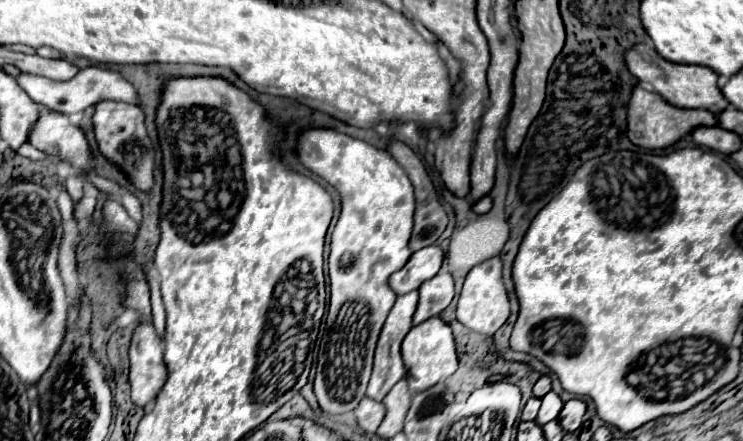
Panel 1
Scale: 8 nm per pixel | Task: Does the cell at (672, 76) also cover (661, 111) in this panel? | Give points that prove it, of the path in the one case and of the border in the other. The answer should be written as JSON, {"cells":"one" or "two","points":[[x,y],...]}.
{"cells":"two","points":[[639,84],[658,92],[669,104],[677,108],[703,109],[718,116]]}

